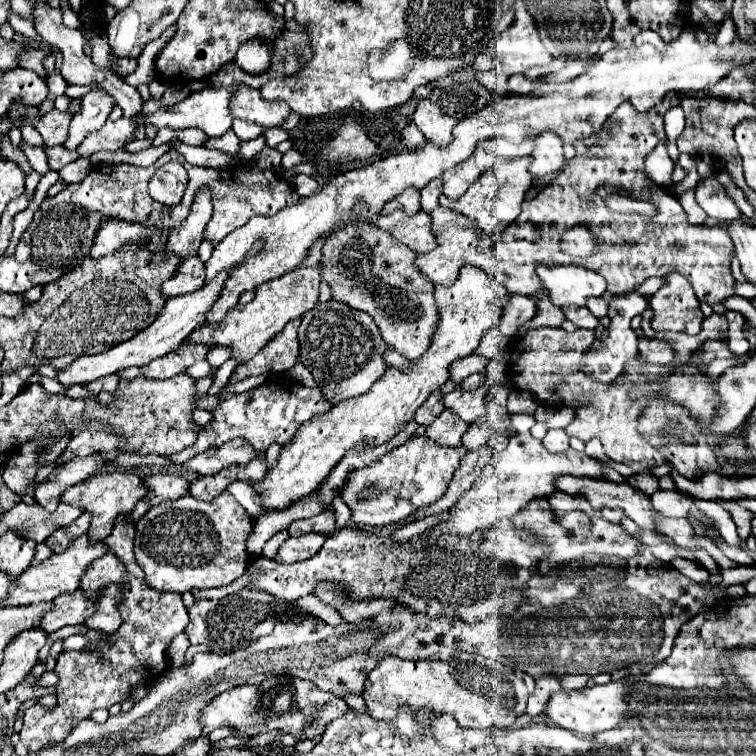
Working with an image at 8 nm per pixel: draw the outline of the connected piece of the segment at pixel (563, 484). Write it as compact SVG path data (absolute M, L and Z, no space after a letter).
M561 477L555 483L555 491L565 495L581 495L593 509L621 507L641 529L655 529L653 517L659 513L653 509L649 497L633 491L629 483L609 483L591 477Z

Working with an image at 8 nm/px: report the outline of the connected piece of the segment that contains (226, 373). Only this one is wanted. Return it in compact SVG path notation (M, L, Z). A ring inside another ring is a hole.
M234 359L227 360L223 363L216 372L215 379L208 390L208 395L221 395L221 390L223 386L229 381L235 367L237 367L238 363ZM233 367L233 368L230 368Z

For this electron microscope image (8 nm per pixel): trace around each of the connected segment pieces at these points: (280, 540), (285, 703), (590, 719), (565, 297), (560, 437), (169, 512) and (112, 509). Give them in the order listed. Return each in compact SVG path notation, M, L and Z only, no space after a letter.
M287 529L277 532L267 543L265 544L261 556L274 559L279 547L289 538Z
M281 675L281 677L265 679L259 685L235 687L233 691L219 695L201 713L201 725L203 725L205 735L217 727L233 727L251 737L259 733L269 733L269 731L283 731L303 741L303 739L321 737L325 733L325 727L333 719L337 719L341 711L347 711L347 709L349 707L341 697L321 691L315 683Z
M625 683L593 685L593 687L579 689L579 691L557 691L551 695L543 713L557 727L563 727L563 729L569 729L575 733L583 733L583 735L595 735L599 731L613 729L621 721L627 719L625 711L627 711L627 693L629 691L631 691L631 687Z
M539 265L537 275L547 289L553 305L577 305L585 307L589 297L601 297L605 291L605 279L595 271L573 265Z
M549 429L543 443L545 443L545 447L549 447L549 451L565 451L565 449L569 449L569 435L565 435L563 429L559 429L553 435L553 429Z
M223 491L209 503L197 501L191 495L183 495L181 499L149 507L149 511L139 521L135 521L133 553L135 553L135 561L145 571L145 581L155 589L185 593L193 589L221 587L241 577L247 565L251 563L251 557L245 549L245 539L251 533L251 529L253 529L253 523L249 523L249 515L227 491Z
M103 471L99 475L91 475L89 479L85 479L79 485L69 487L61 495L61 503L69 503L69 505L79 507L83 513L91 513L87 537L91 543L97 543L111 535L115 519L119 515L127 515L135 509L135 503L141 499L141 495L145 495L145 487L141 487L141 477L137 477L133 473L125 473L125 471L113 471L113 473Z

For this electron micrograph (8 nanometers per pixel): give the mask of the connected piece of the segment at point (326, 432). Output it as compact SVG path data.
M469 265L459 269L459 277L451 287L435 285L439 321L429 349L419 359L409 361L409 367L405 371L397 367L387 367L385 375L369 389L369 393L353 399L343 399L333 405L325 415L319 415L301 425L291 443L281 447L275 467L269 469L261 481L249 483L261 495L263 511L283 511L295 501L311 495L325 481L339 459L351 447L355 447L355 443L365 441L369 443L369 447L377 447L399 433L405 423L413 419L417 407L449 379L449 365L471 355L481 343L483 335L499 323L501 311L507 301L507 291L501 289L501 285L493 277Z

